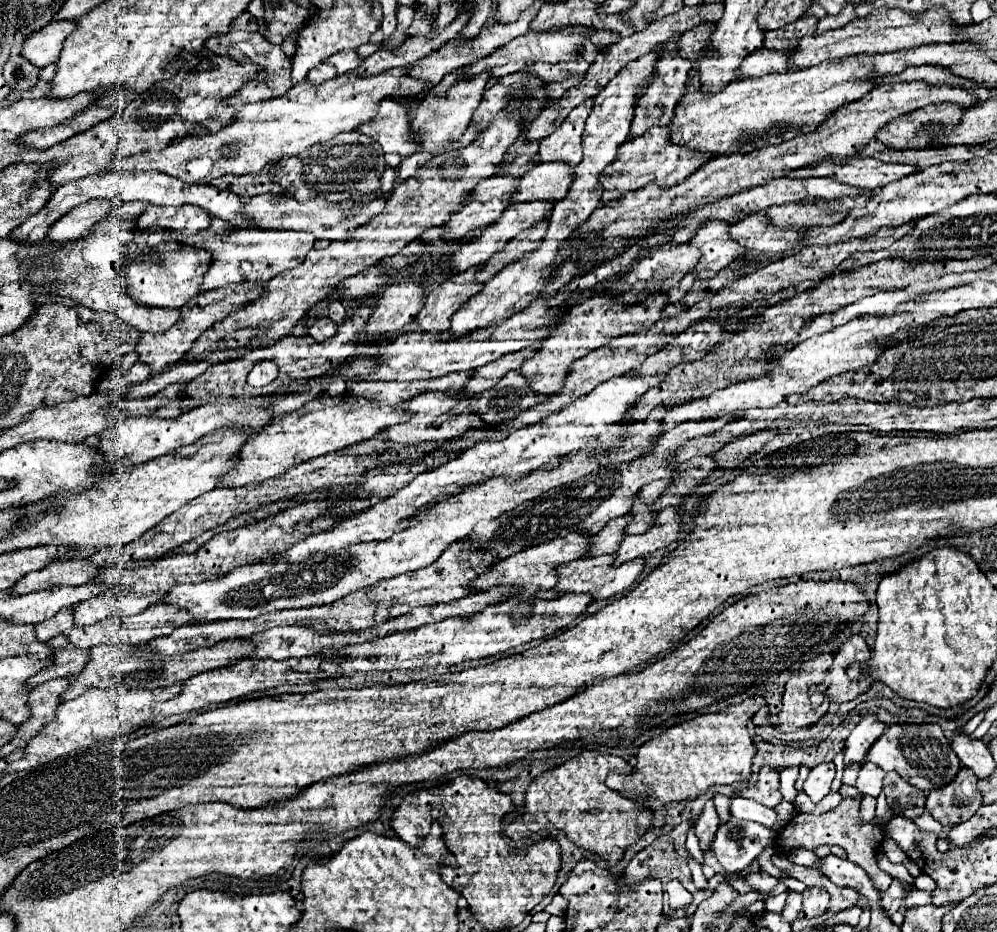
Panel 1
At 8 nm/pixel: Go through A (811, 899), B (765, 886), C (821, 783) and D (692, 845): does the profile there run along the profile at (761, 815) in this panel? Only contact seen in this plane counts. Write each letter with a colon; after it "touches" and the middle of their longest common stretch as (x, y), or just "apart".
A: apart
B: apart
C: apart
D: apart

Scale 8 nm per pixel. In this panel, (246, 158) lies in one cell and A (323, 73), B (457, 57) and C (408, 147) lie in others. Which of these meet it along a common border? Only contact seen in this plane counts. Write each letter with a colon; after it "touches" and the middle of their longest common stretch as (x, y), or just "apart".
A: touches (322, 82)
B: touches (418, 78)
C: touches (375, 112)

